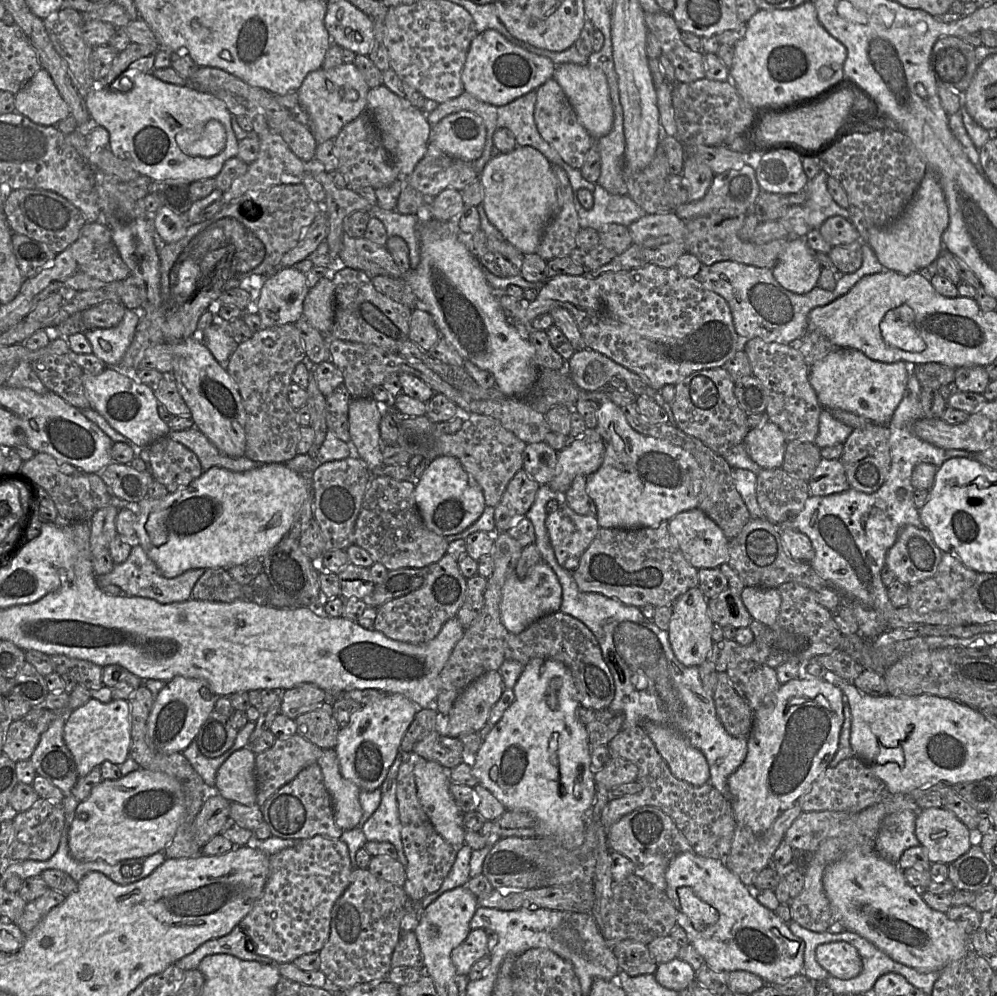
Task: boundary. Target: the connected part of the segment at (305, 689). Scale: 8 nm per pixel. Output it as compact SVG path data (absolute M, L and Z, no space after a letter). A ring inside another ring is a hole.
M302 683L283 692L280 713L295 720L331 699L332 696L317 685Z

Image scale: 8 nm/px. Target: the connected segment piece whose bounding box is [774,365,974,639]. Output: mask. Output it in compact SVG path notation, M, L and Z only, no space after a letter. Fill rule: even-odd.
M911 367L903 398L888 423L891 465L883 485L871 494L850 487L844 492L828 496L810 495L797 516L781 524L774 524L780 530L782 527L790 527L810 538L815 551L810 566L830 582L842 597L846 596L852 602L859 626L858 633L864 639L875 639L887 631L887 611L894 609L881 580L881 570L885 567L888 550L905 526L923 527L919 509L914 504L915 488L911 483L913 469L922 462L939 468L946 460L956 456L974 457L966 450L934 446L914 434L912 425L923 418L924 413L920 402L922 387Z

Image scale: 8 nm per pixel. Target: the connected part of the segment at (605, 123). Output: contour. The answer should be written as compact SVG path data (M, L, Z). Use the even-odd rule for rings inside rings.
M563 63L556 65L553 79L560 85L578 121L594 139L608 134L613 125L613 108L608 83L601 69L588 64Z

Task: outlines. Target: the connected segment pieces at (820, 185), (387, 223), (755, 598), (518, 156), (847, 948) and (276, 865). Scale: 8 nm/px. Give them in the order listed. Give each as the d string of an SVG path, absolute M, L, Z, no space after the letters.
M821 169L813 179L808 180L805 188L807 199L803 205L809 214L810 230L818 229L825 220L832 216L842 216L850 221L849 211L840 207L830 196L827 178L828 175Z
M373 205L367 211L371 217L379 219L386 230L387 236L401 237L409 249L410 269L414 270L419 264L419 225L417 215L406 215L394 211L385 211L377 205Z
M745 586L740 596L752 619L766 626L776 623L781 607L781 595L777 588Z
M516 146L509 153L500 153L484 166L479 181L483 190L482 205L489 221L521 253L536 253L544 230L557 212L557 178L552 164L537 149L531 146Z
M832 941L816 948L818 963L833 977L848 980L857 977L863 963L857 949L845 941Z
M316 835L269 856L269 874L264 892L252 910L238 923L247 937L247 948L279 963L292 963L297 957L320 952L330 936L331 911L350 884L353 870L349 849L340 839Z

